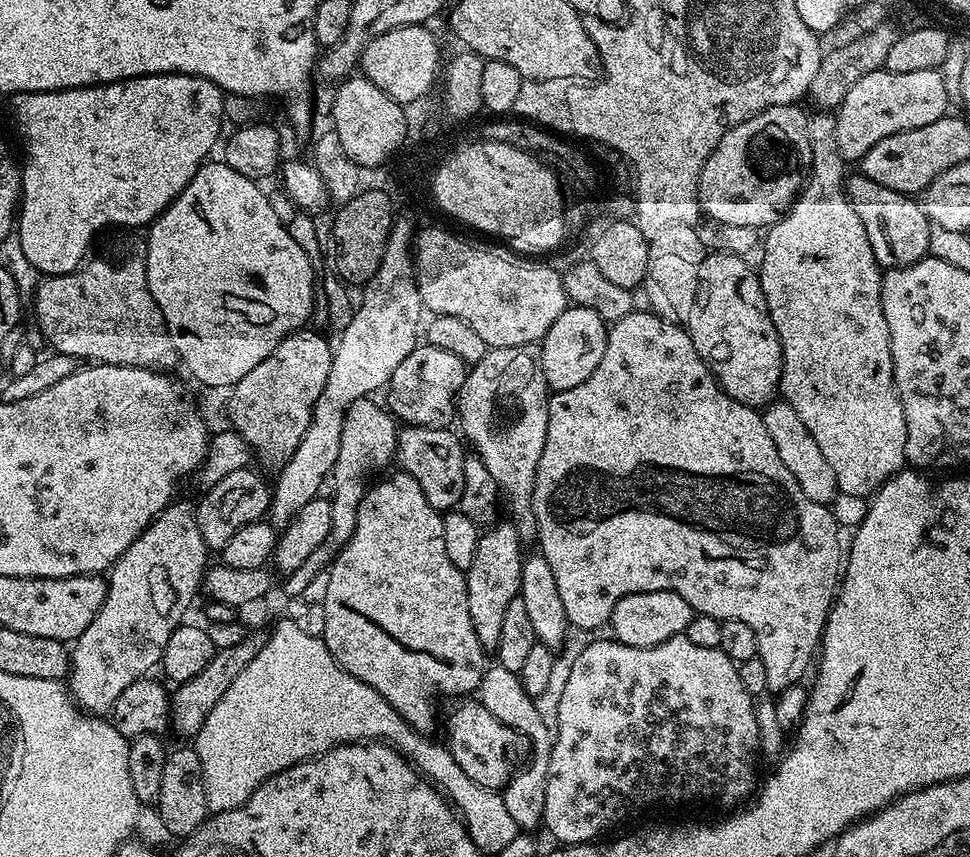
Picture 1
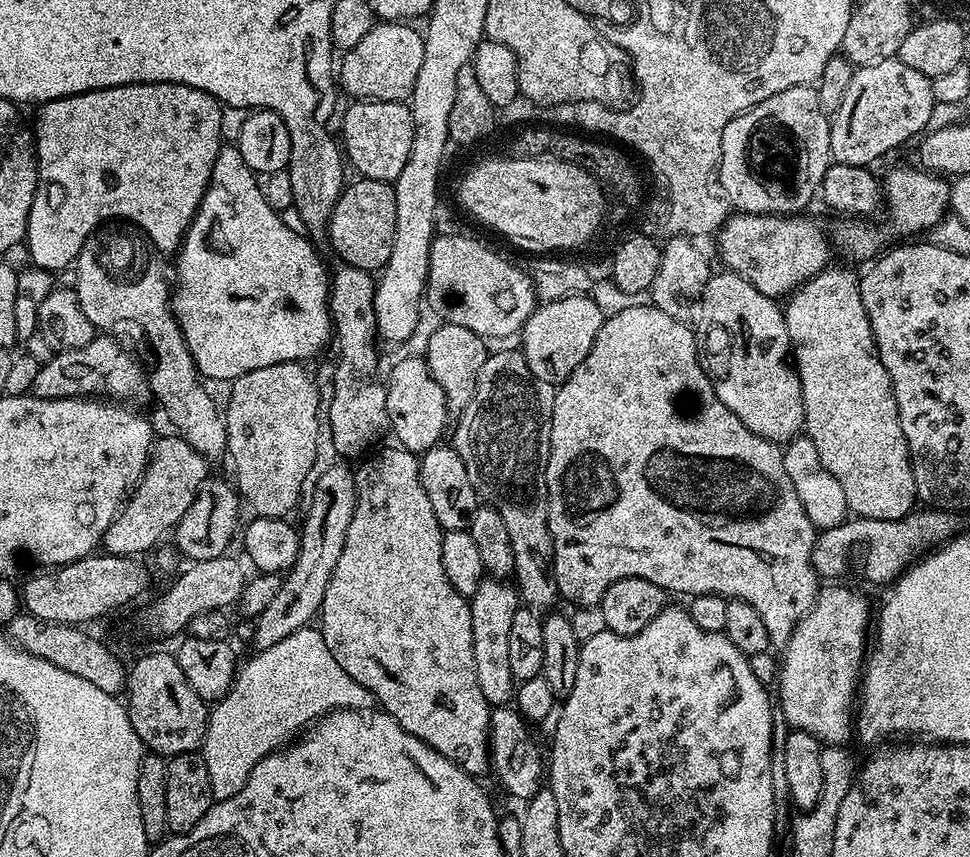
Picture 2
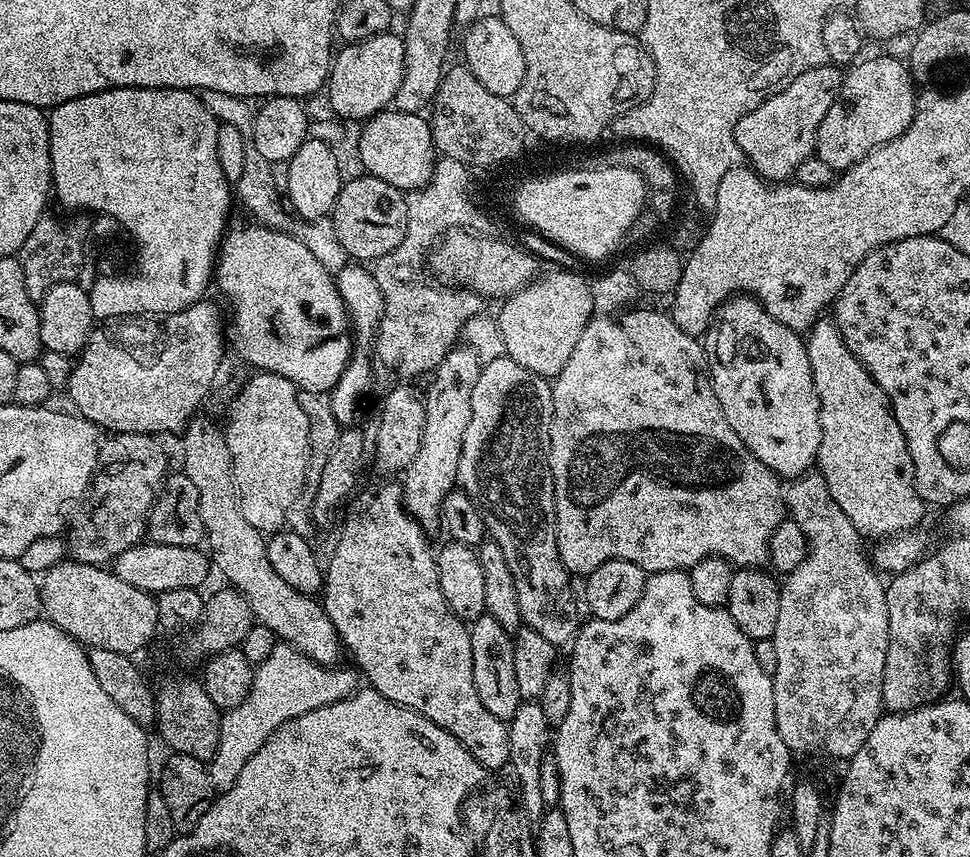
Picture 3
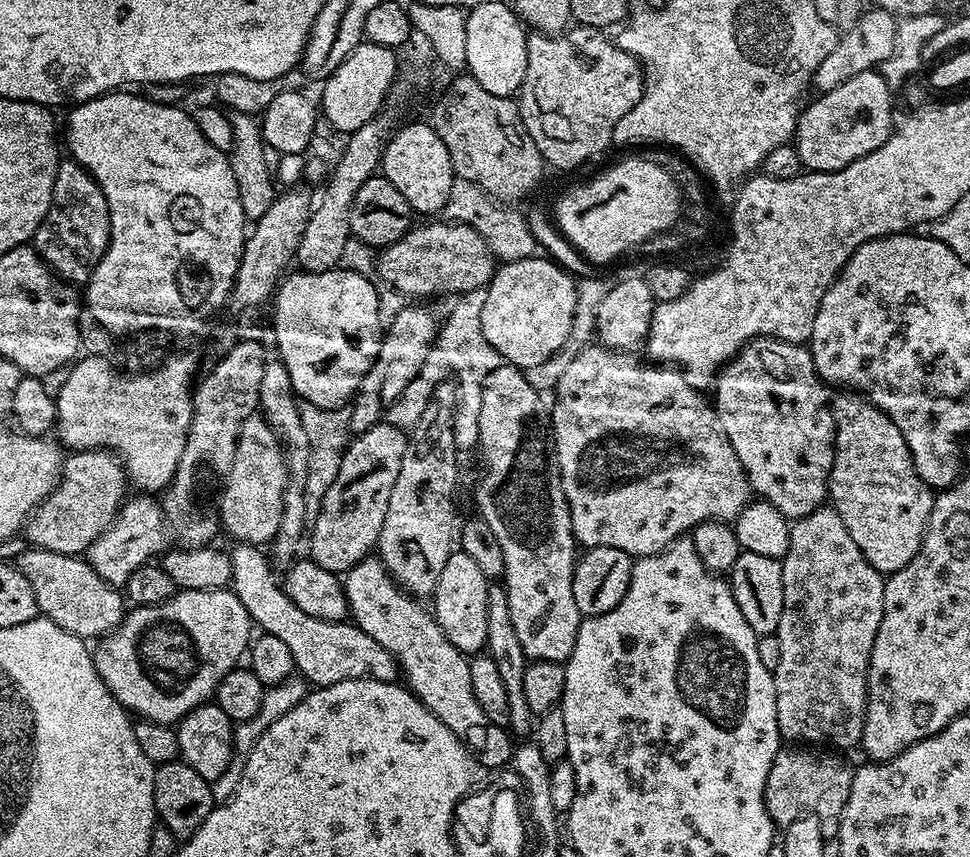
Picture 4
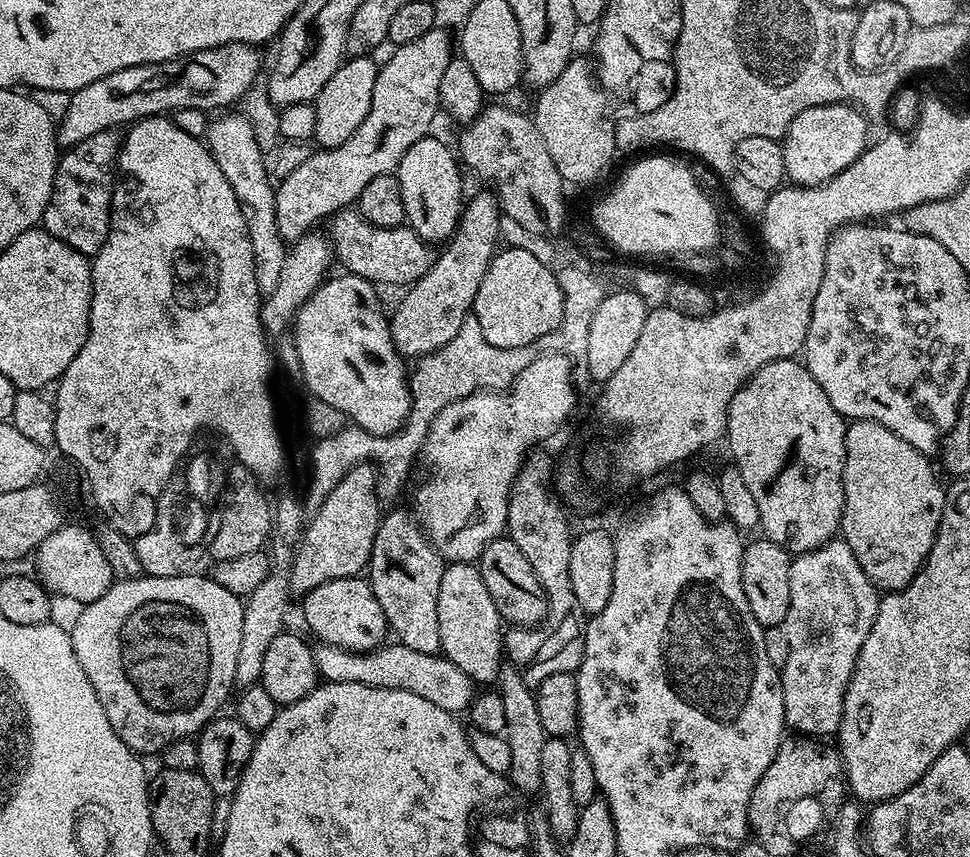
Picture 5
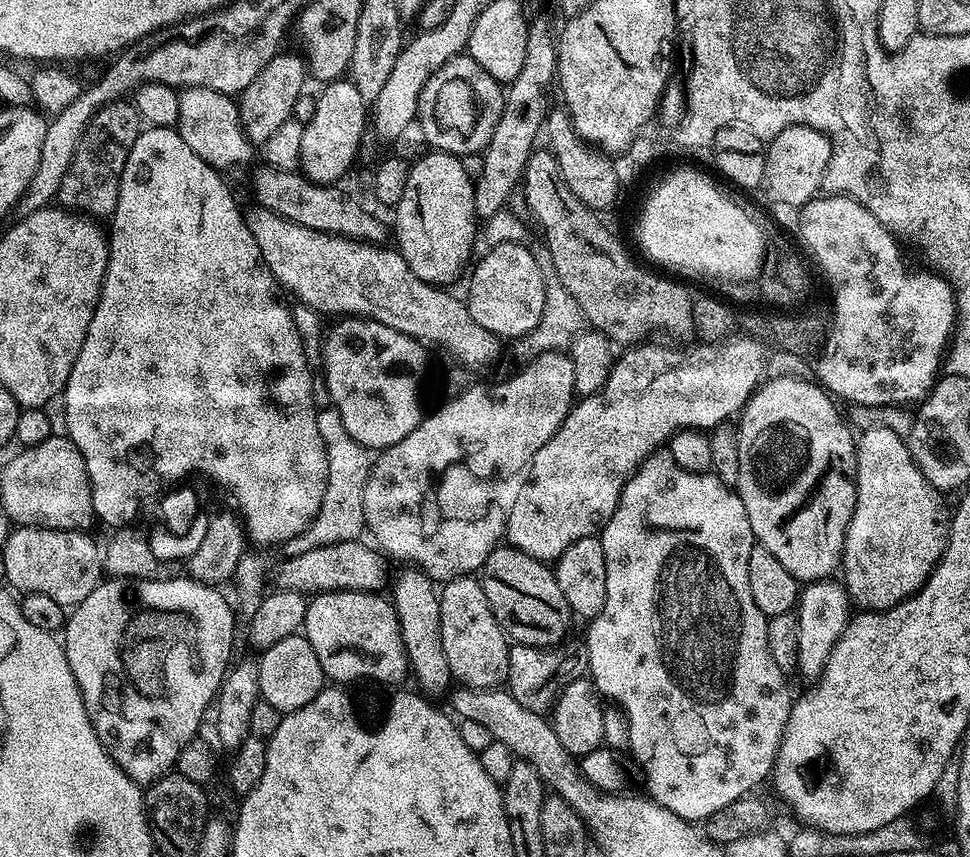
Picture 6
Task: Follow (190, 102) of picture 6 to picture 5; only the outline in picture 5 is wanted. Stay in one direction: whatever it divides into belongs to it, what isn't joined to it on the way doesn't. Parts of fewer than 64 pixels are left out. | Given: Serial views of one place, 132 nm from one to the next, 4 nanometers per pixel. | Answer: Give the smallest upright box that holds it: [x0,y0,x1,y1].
[205,113,287,296]

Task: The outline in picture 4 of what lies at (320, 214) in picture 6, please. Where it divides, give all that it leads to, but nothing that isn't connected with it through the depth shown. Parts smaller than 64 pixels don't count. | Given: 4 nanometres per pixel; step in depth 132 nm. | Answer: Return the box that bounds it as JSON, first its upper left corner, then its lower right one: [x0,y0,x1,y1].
[375,224,498,298]

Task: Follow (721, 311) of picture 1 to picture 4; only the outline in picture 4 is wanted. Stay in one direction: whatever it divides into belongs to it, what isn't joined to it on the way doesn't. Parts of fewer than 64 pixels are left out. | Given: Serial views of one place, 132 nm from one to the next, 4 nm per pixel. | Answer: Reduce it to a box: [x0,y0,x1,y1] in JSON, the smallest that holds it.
[714,336,836,522]

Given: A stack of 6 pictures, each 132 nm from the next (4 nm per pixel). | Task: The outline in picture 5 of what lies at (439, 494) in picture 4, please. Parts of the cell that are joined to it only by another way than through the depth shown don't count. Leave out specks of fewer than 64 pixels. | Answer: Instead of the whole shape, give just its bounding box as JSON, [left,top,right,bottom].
[366,512,446,654]

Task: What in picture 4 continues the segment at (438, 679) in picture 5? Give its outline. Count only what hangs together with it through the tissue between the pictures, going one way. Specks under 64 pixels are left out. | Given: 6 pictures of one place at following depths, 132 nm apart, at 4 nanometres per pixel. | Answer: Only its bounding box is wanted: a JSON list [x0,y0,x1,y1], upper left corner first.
[230,542,402,688]

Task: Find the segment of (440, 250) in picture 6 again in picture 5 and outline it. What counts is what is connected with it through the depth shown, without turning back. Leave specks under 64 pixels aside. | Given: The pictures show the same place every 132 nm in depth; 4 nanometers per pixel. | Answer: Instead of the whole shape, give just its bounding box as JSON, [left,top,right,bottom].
[394,134,466,242]

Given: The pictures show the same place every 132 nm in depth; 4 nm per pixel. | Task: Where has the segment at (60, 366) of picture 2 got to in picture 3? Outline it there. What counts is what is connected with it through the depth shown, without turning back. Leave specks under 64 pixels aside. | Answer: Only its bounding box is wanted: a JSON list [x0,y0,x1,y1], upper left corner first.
[66,298,226,436]

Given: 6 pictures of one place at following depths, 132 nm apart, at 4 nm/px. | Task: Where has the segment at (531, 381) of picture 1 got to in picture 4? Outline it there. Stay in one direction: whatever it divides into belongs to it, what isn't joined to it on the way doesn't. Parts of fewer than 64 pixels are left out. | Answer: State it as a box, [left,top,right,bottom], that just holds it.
[476,362,582,662]

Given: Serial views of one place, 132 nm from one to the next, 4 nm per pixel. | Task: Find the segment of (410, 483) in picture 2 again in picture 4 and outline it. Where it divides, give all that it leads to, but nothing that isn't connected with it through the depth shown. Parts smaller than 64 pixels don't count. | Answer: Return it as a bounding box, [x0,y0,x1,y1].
[342,558,514,770]

